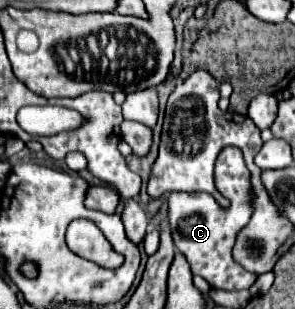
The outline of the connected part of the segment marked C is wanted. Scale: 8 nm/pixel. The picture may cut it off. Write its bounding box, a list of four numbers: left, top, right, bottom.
[167,193,255,291]

